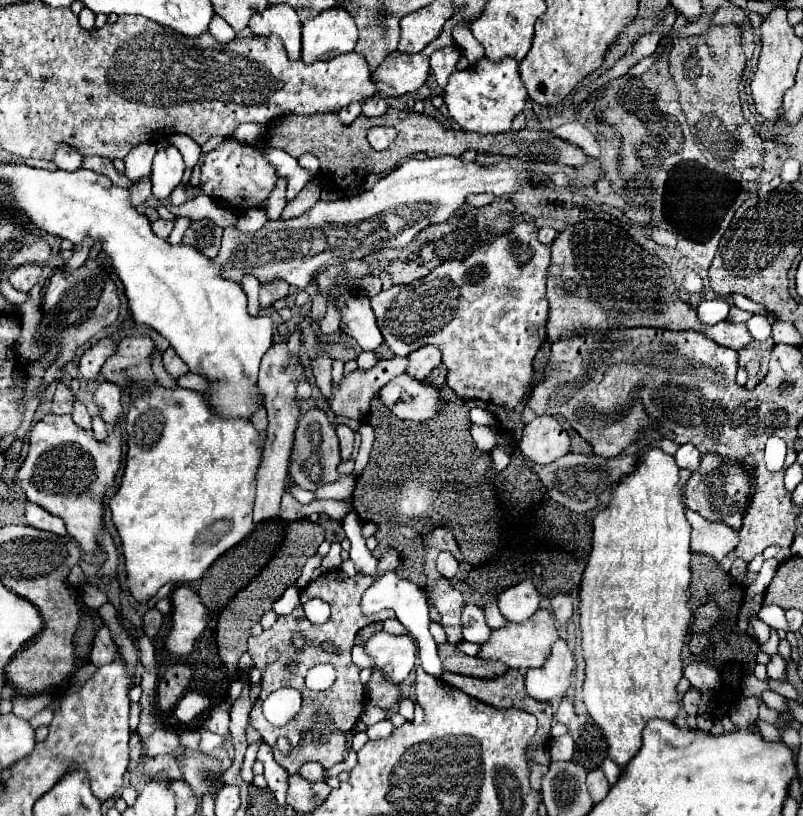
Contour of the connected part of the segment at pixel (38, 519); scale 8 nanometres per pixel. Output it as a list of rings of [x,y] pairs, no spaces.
[[[27,501],[25,505],[25,519],[31,527],[35,529],[43,529],[43,531],[51,531],[51,533],[57,533],[57,535],[65,535],[65,523],[63,519],[51,515],[49,511],[45,511],[43,507],[39,505],[33,505]]]

